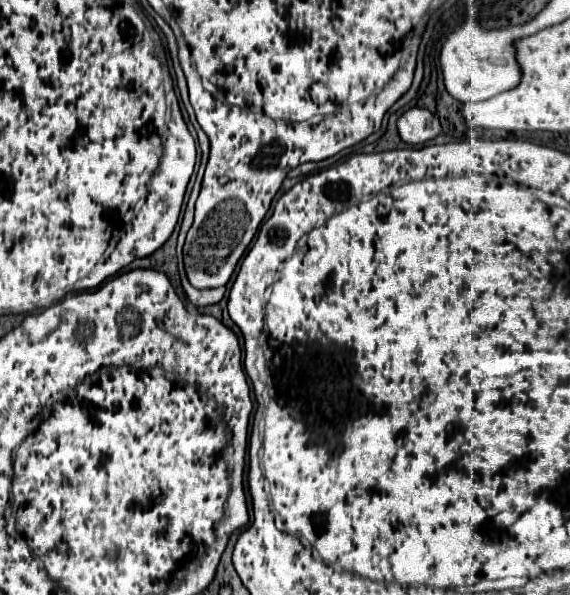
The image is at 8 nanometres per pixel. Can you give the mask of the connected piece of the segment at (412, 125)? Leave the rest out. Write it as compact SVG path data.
M412 107L400 115L398 133L404 143L420 145L434 139L440 133L440 121L428 109Z

